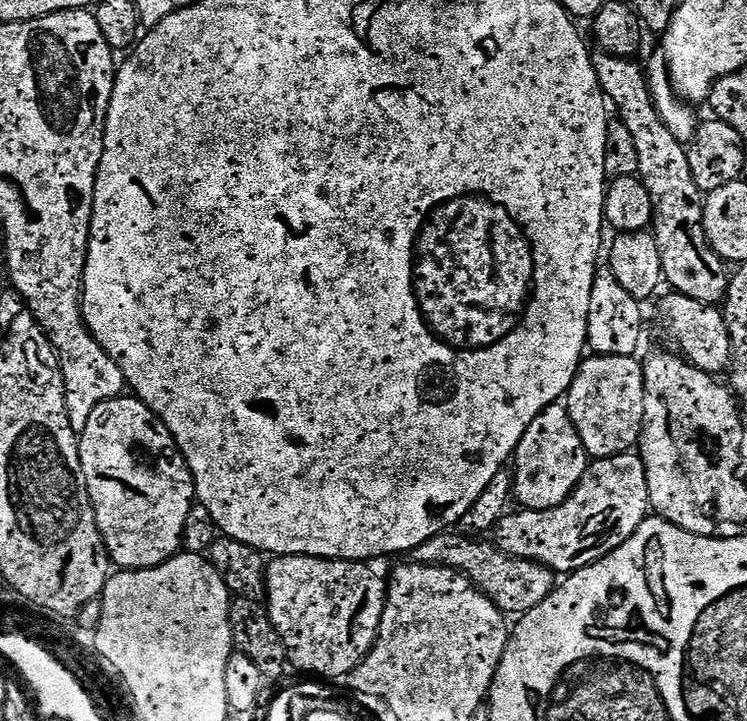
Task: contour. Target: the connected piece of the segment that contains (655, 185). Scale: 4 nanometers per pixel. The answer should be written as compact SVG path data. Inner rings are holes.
M616 56L604 60L596 73L607 99L613 105L632 108L632 120L627 120L623 127L630 136L640 136L640 148L644 148L644 172L639 177L646 190L650 190L654 235L662 254L667 283L672 283L676 287L673 289L681 296L689 296L703 304L719 305L719 300L730 292L730 271L729 265L717 257L716 251L708 243L708 237L704 235L706 193L694 182L685 145L676 148L676 144L672 144L674 134L668 136L670 130L664 132L666 126L648 128L648 124L656 124L656 120L652 120L652 116L644 116L644 128L640 128L640 116L636 116L636 112L655 108L656 104L654 100L640 100L646 84L640 84L640 80L624 80L624 76L628 76L628 72L624 72L624 64L616 64ZM632 96L636 96L636 100L632 100Z

